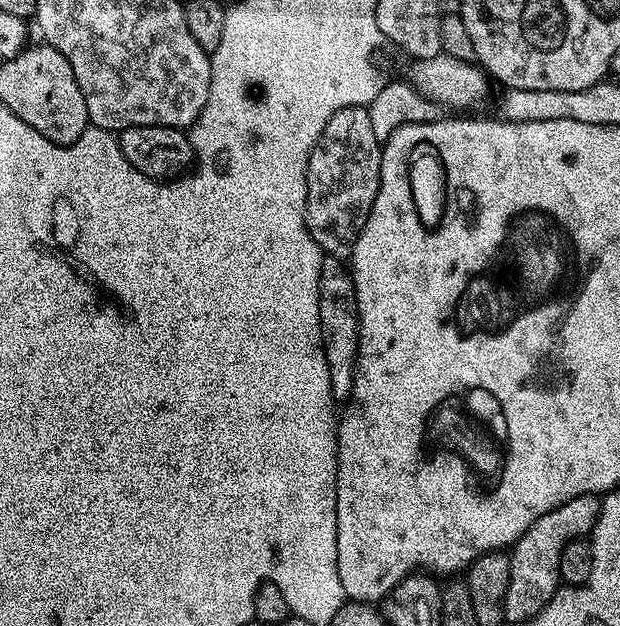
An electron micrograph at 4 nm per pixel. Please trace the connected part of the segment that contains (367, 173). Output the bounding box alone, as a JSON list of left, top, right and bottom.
[307,106,382,260]

